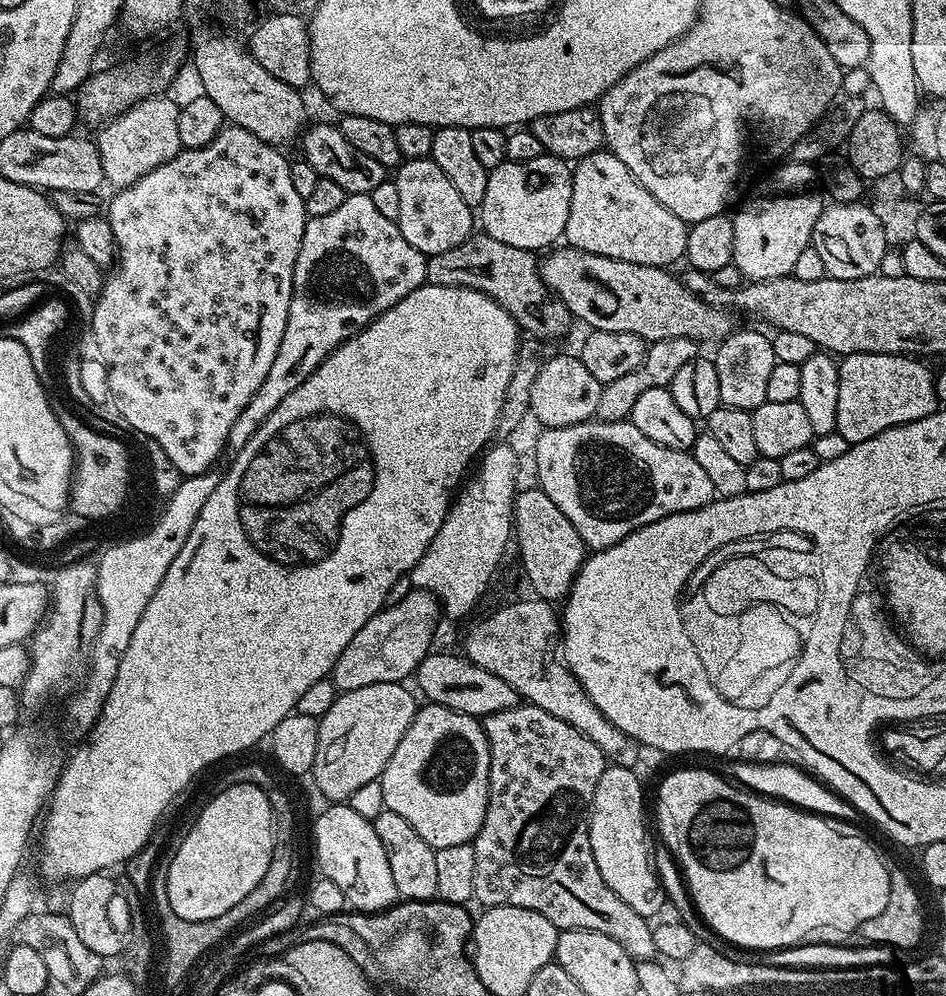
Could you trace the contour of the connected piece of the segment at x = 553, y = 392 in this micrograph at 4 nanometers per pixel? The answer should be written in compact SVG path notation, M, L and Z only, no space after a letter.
M579 355L552 356L544 365L536 368L534 386L530 390L530 412L541 420L544 428L574 426L593 419L598 410L598 398L602 398L604 385L586 370Z

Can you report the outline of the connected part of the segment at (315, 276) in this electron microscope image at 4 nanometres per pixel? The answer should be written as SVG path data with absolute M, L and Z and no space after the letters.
M357 192L345 195L342 206L331 214L322 214L309 219L304 226L302 246L298 250L298 262L294 262L294 282L292 283L292 297L290 298L290 314L286 318L286 330L282 334L282 342L278 346L278 354L274 358L274 366L270 366L270 374L266 374L266 382L256 391L256 396L246 402L246 410L238 414L238 422L230 428L227 447L239 450L246 446L246 442L274 414L278 402L286 398L286 394L294 394L333 348L344 344L352 336L373 320L378 319L383 312L390 310L406 294L418 290L428 279L428 261L426 257L406 238L402 238L400 225L397 221L385 218L374 206L371 195L363 196Z

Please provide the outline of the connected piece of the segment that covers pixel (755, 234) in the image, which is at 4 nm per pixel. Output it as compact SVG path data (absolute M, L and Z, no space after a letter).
M787 163L769 178L768 193L765 196L756 196L753 200L746 201L741 206L740 213L732 216L734 222L732 263L738 266L745 281L773 280L792 275L794 261L802 255L802 250L806 250L811 245L814 222L818 222L822 210L826 207L825 201L820 201L821 193L819 191L816 193L812 189L818 184L817 169L810 164Z

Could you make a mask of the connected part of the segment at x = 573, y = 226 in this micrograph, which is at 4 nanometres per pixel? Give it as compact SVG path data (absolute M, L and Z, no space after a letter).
M601 150L575 161L570 218L566 218L563 234L571 247L622 262L663 268L684 256L688 230L689 225L678 214L670 214L612 152Z

